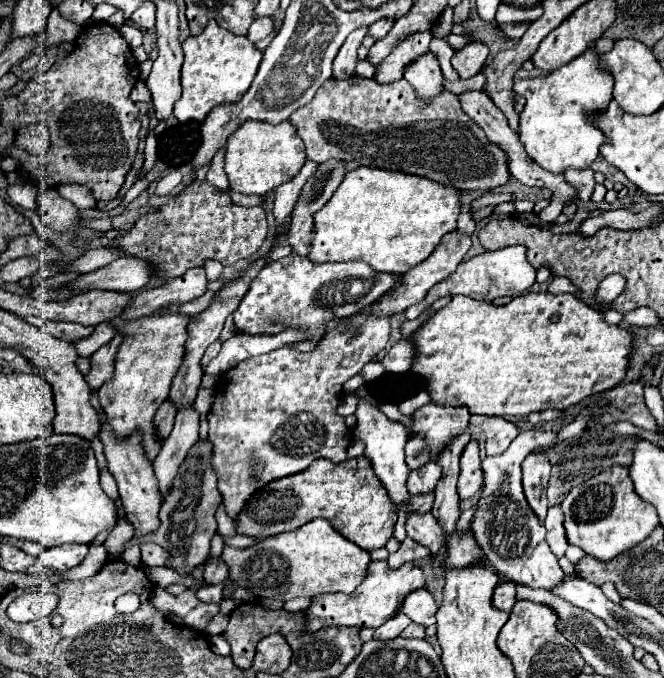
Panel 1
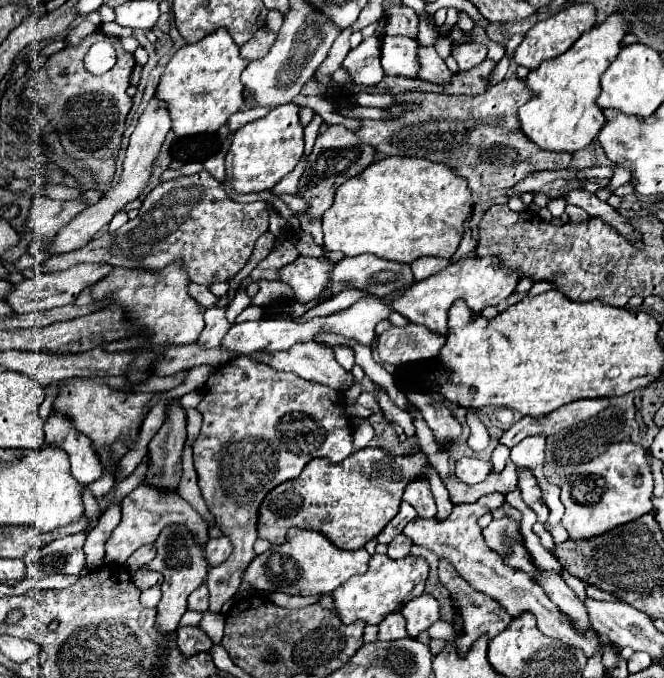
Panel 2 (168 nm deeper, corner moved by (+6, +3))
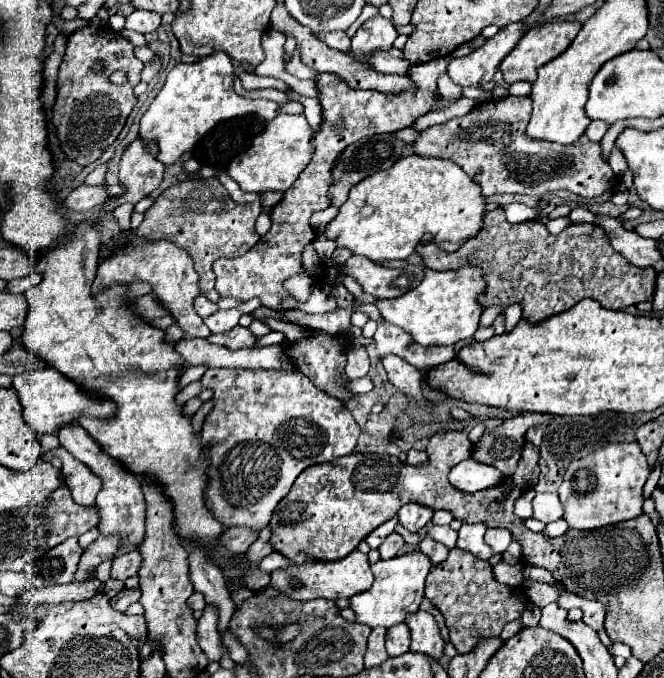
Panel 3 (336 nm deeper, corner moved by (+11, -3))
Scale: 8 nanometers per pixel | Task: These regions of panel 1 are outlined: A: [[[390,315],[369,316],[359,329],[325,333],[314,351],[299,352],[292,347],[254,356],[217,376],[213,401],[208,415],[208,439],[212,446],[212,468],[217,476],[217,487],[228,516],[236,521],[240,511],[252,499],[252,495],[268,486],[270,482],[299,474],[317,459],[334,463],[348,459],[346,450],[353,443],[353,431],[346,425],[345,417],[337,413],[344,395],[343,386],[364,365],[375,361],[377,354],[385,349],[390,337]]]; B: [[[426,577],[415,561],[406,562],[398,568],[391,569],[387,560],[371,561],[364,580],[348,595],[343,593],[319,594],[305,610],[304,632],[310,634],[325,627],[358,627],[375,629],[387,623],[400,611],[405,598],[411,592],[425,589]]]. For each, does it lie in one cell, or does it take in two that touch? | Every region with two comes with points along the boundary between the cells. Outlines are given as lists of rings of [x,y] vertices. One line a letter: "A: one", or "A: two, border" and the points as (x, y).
A: one
B: one

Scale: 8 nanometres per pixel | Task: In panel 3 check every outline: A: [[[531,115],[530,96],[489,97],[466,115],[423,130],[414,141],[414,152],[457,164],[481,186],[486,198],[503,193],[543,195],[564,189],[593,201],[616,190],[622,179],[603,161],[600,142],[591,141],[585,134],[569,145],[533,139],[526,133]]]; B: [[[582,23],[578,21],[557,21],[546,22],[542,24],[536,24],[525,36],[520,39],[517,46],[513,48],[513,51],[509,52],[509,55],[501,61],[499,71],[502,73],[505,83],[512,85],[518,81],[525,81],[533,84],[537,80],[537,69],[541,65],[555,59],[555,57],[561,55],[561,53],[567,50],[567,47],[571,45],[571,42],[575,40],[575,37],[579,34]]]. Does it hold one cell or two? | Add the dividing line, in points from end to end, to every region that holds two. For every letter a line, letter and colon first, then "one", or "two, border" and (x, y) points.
A: one
B: one

